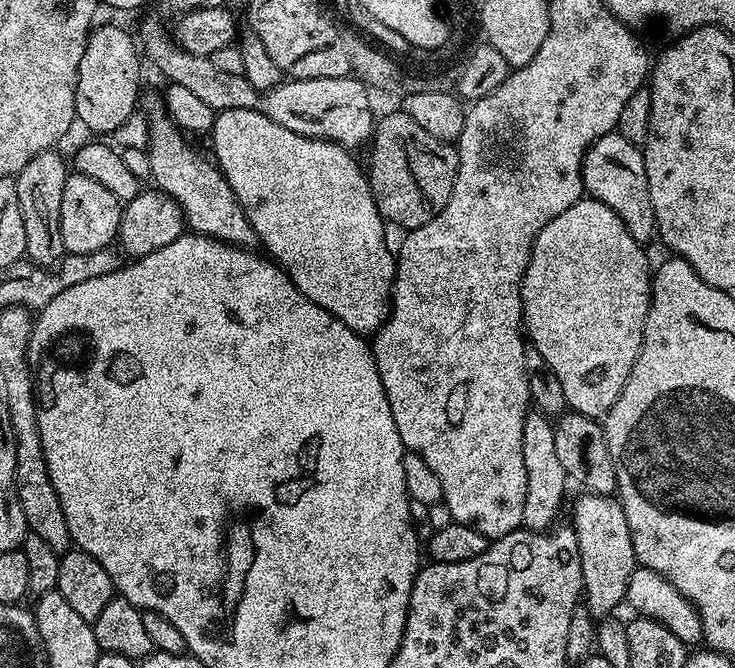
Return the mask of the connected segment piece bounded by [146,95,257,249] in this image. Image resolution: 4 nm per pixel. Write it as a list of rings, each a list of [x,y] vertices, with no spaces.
[[[159,95],[149,98],[146,115],[149,126],[146,151],[152,171],[151,183],[170,198],[174,198],[174,202],[178,202],[185,225],[193,233],[225,240],[228,244],[237,244],[239,248],[251,249],[257,243],[256,231],[244,216],[234,190],[230,190],[219,167],[207,155],[204,157],[202,153],[195,152],[184,141],[187,140],[185,133],[170,119],[168,109],[164,107],[163,99]]]

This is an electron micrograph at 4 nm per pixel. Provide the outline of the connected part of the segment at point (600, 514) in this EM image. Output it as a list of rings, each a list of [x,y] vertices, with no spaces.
[[[584,492],[572,508],[570,527],[576,531],[578,554],[582,562],[582,589],[589,616],[608,618],[624,600],[628,592],[628,583],[638,571],[634,542],[630,538],[630,526],[626,522],[624,508],[619,499],[612,496],[599,496],[593,492]]]

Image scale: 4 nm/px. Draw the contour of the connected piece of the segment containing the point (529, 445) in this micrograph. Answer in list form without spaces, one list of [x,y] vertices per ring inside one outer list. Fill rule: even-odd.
[[[535,410],[529,411],[522,426],[522,462],[526,462],[526,507],[522,509],[523,527],[529,532],[547,532],[557,523],[556,515],[564,504],[564,491],[570,487],[570,481],[562,470],[562,461],[554,447],[553,421]]]

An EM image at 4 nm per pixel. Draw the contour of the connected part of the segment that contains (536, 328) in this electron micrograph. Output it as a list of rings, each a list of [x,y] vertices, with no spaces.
[[[582,198],[577,204],[570,206],[570,210],[562,210],[562,214],[558,214],[558,218],[546,222],[546,226],[542,226],[538,238],[532,243],[530,262],[526,266],[526,274],[522,278],[520,287],[522,310],[524,311],[522,328],[531,347],[536,348],[538,354],[542,354],[544,364],[554,374],[554,378],[558,378],[558,382],[562,385],[562,394],[566,394],[568,408],[574,412],[581,412],[583,416],[600,418],[607,413],[610,406],[614,406],[614,402],[620,397],[626,382],[630,379],[630,370],[640,353],[646,326],[646,314],[652,297],[650,264],[648,268],[648,256],[644,252],[647,251],[642,245],[634,238],[630,238],[630,230],[626,230],[622,218],[618,218],[618,214],[614,214],[614,210],[610,210],[610,206],[591,198]]]

